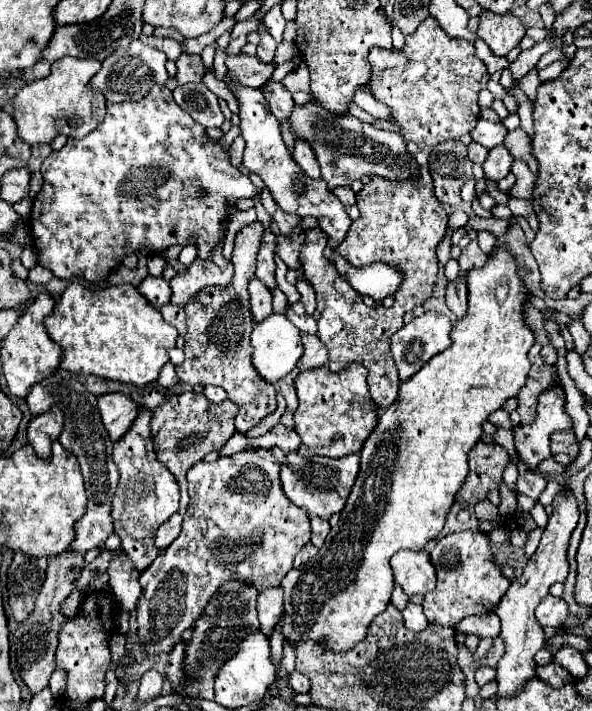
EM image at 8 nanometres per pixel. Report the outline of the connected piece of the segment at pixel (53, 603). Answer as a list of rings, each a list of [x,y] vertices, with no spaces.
[[[66,550],[58,556],[52,556],[48,562],[48,570],[46,570],[46,582],[44,582],[44,586],[36,598],[34,612],[28,616],[28,620],[20,622],[16,632],[12,634],[12,650],[16,652],[22,680],[30,688],[30,692],[44,690],[50,682],[52,672],[56,670],[54,654],[58,648],[58,634],[60,634],[62,624],[68,620],[68,616],[64,616],[60,612],[60,606],[76,590],[74,582],[80,578],[82,568],[84,568],[84,554],[82,552]]]

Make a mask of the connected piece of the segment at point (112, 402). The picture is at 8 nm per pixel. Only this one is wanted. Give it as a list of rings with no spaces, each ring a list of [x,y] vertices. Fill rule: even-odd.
[[[120,392],[102,394],[102,396],[98,396],[98,412],[102,416],[102,422],[104,422],[110,438],[118,440],[128,432],[132,420],[136,418],[138,404]]]

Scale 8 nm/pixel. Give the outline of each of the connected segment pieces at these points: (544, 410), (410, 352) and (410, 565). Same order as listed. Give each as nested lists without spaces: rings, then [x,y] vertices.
[[[554,384],[538,396],[536,412],[532,424],[518,424],[512,428],[514,450],[528,468],[536,468],[542,460],[550,458],[552,432],[572,428],[572,418],[566,412],[566,394],[560,384]]]
[[[426,312],[420,318],[414,318],[412,322],[404,324],[390,340],[390,352],[396,360],[396,368],[400,374],[400,380],[408,380],[412,374],[416,374],[434,354],[446,350],[452,340],[450,340],[450,332],[452,332],[452,320],[440,312]]]
[[[426,548],[396,552],[392,556],[392,570],[394,582],[400,584],[408,596],[426,594],[436,586],[436,570]]]

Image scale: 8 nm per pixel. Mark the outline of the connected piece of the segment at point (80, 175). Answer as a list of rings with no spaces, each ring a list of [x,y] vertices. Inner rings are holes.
[[[156,86],[148,92],[148,96],[144,96],[144,100],[140,102],[124,102],[124,104],[106,104],[106,116],[104,122],[90,132],[84,138],[68,138],[66,146],[58,152],[52,152],[44,164],[42,164],[42,176],[44,176],[44,186],[38,192],[38,196],[34,198],[32,204],[32,216],[30,216],[30,230],[34,236],[34,246],[38,248],[38,264],[52,270],[54,276],[58,278],[72,278],[72,276],[82,276],[90,282],[98,282],[104,280],[116,266],[120,266],[120,262],[124,260],[124,256],[128,254],[136,254],[140,248],[148,248],[152,254],[162,252],[164,248],[172,246],[172,244],[188,244],[188,240],[196,240],[198,242],[198,256],[206,258],[208,252],[222,240],[224,230],[220,226],[220,220],[226,218],[226,202],[236,202],[238,198],[254,198],[258,194],[258,188],[250,182],[250,178],[234,168],[228,160],[228,154],[220,148],[220,144],[212,138],[206,136],[204,128],[200,124],[196,124],[172,98],[172,92],[166,86]],[[128,176],[144,176],[144,186],[138,188],[138,192],[134,190],[124,190],[124,186],[128,184]]]

